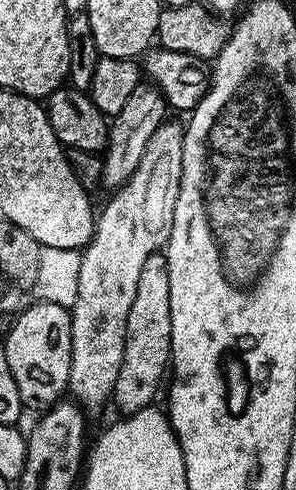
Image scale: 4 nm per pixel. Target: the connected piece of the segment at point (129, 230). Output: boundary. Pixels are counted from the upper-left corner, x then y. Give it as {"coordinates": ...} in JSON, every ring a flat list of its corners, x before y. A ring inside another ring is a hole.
{"coordinates":[[166,121,151,133,147,149,143,149,143,161,139,169,116,191,109,204,100,208,95,219,93,239,80,252,79,285,71,299,71,373,68,394,86,412,92,413,108,404,113,398,115,377,119,377,119,365,123,365,123,345,127,333,127,313,131,313,131,301,135,301,135,289,139,285,139,269,147,257,158,254,169,242,171,225,175,221,175,201,179,201,179,185,183,173,183,145,185,128,179,122]]}

